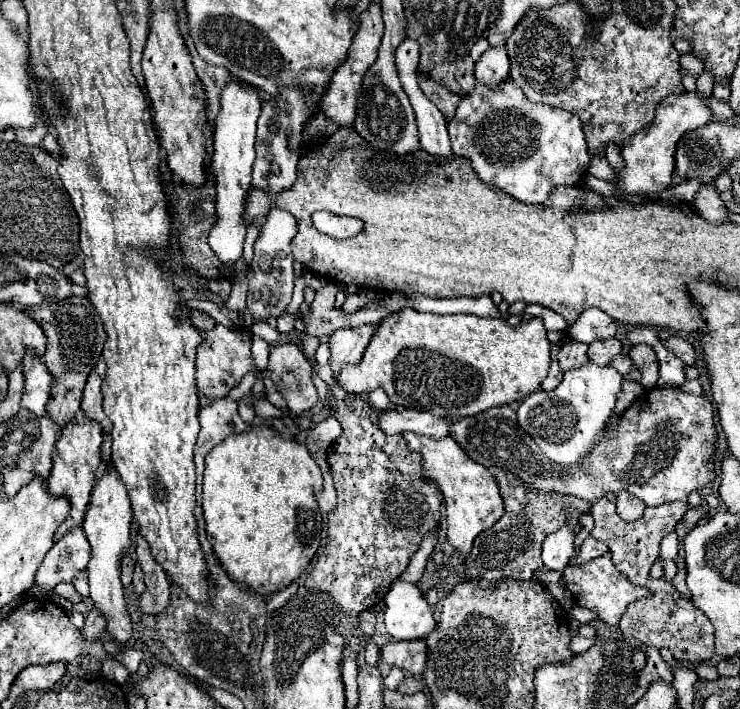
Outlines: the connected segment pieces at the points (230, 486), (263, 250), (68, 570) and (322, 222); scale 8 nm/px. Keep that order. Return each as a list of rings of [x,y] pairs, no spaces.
[[[254,425],[218,443],[206,455],[202,509],[206,535],[226,573],[260,595],[296,581],[320,547],[318,491],[322,471],[308,447],[280,437],[274,427]]]
[[[272,207],[262,233],[254,245],[254,259],[248,271],[248,309],[254,319],[268,319],[272,315],[282,315],[284,307],[290,303],[292,287],[294,287],[294,271],[292,271],[292,253],[290,241],[296,235],[296,219],[278,207]]]
[[[74,527],[70,533],[66,533],[44,557],[36,585],[44,589],[52,589],[58,583],[74,583],[76,575],[86,569],[90,561],[90,545],[82,531],[82,527]]]
[[[326,211],[314,213],[314,215],[312,215],[312,221],[314,221],[314,227],[316,227],[320,233],[330,235],[330,237],[337,239],[354,237],[354,235],[358,235],[360,229],[362,229],[362,221],[360,221],[360,219],[332,215],[332,213],[326,213]]]

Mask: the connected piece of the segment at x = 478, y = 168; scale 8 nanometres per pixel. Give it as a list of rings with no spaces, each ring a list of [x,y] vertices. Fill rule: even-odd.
[[[506,77],[502,87],[486,87],[476,81],[474,91],[462,99],[462,107],[458,107],[454,119],[448,121],[448,133],[454,155],[468,159],[482,181],[498,187],[522,203],[540,205],[550,197],[554,187],[578,187],[586,177],[590,163],[588,145],[578,115],[550,105],[530,103],[530,99],[522,95],[522,89],[518,89],[510,77]]]

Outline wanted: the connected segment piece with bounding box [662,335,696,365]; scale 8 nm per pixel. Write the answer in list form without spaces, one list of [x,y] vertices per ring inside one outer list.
[[[670,335],[666,341],[662,341],[664,343],[664,347],[668,349],[668,351],[672,351],[680,361],[684,361],[686,365],[694,365],[694,359],[696,359],[696,351],[694,351],[694,347],[686,341],[686,339],[682,339],[682,337],[676,337],[676,335]]]

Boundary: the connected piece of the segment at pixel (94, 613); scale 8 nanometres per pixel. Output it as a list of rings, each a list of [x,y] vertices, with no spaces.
[[[96,607],[90,609],[90,611],[86,613],[86,625],[84,625],[84,629],[82,629],[82,637],[86,637],[86,639],[96,639],[96,637],[100,637],[102,631],[104,631],[104,625],[106,625],[106,617],[104,617]]]

